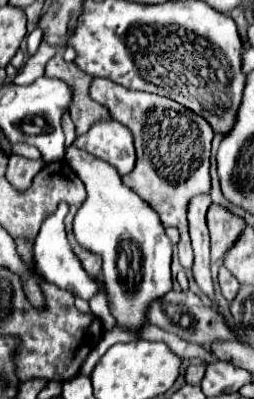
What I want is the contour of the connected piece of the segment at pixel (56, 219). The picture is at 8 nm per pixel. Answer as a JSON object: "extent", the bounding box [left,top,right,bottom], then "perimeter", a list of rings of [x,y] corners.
{"extent":[33,202,103,300],"perimeter":[[[61,202],[55,214],[45,218],[37,238],[35,238],[35,246],[33,246],[33,258],[35,258],[35,266],[37,270],[41,272],[41,276],[47,280],[47,282],[53,282],[55,286],[71,292],[75,298],[83,298],[83,300],[91,300],[93,296],[101,294],[103,292],[103,286],[101,282],[93,280],[81,266],[79,258],[73,254],[69,242],[67,242],[67,236],[65,236],[65,226],[63,226],[63,218],[67,216],[69,206],[65,202]]]}

